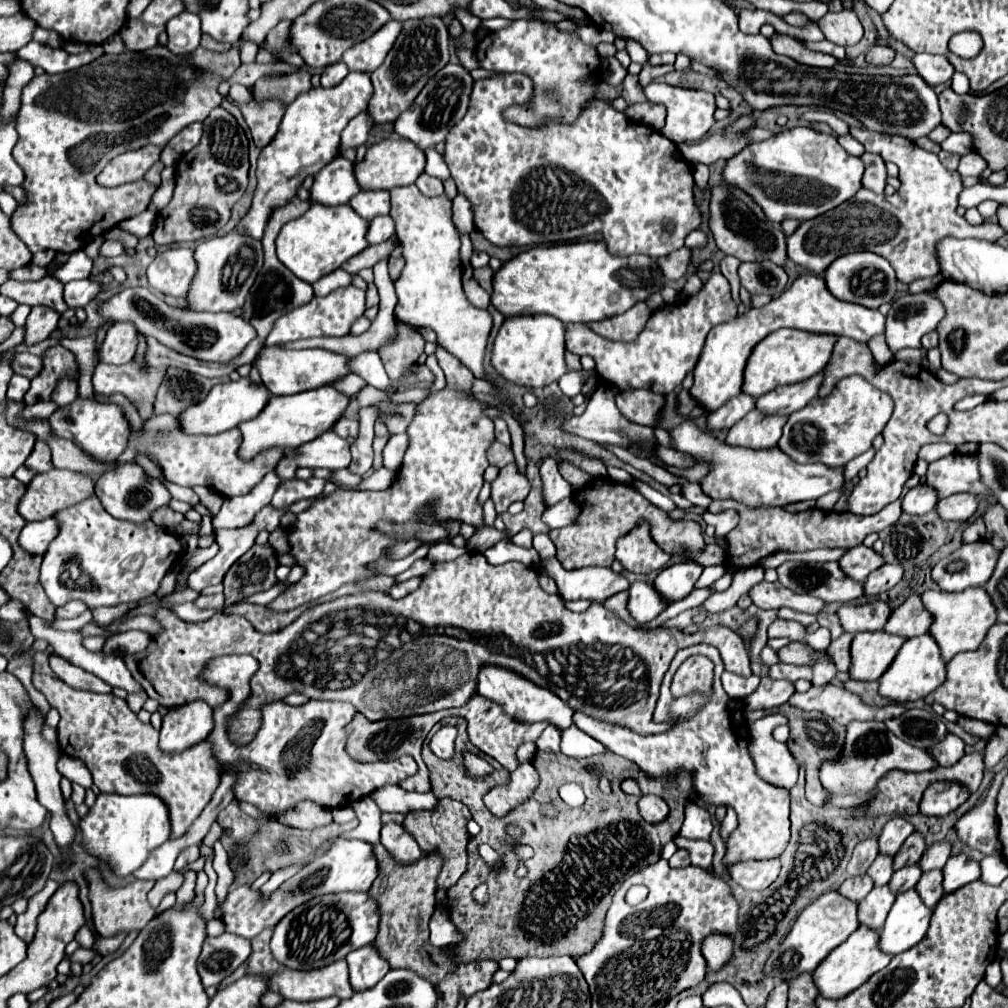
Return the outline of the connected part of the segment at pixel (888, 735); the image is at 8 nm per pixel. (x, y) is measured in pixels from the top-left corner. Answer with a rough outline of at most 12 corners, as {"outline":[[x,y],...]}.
{"outline":[[879,721],[847,725],[821,763],[827,795],[869,793],[891,771],[931,771],[929,751]]}

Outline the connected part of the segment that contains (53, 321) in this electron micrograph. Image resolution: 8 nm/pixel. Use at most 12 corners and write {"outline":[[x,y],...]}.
{"outline":[[33,307],[25,343],[47,339],[59,321],[49,307]]}

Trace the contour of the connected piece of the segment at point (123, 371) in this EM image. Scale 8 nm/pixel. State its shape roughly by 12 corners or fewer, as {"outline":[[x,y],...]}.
{"outline":[[99,363],[93,391],[123,393],[143,419],[153,415],[163,369]]}

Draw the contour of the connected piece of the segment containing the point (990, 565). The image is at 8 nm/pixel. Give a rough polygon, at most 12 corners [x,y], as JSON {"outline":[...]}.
{"outline":[[989,541],[961,545],[941,559],[943,591],[983,587],[999,551]]}

